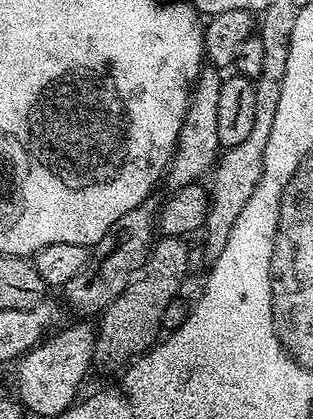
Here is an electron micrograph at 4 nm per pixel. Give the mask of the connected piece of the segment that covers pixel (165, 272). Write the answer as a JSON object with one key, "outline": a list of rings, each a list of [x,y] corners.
{"outline":[[[179,237],[160,238],[129,285],[125,285],[123,292],[98,316],[93,349],[96,368],[104,367],[107,371],[118,372],[132,362],[136,353],[155,346],[163,331],[165,305],[180,294],[179,282],[187,271],[187,247],[183,243],[186,242]]]}

